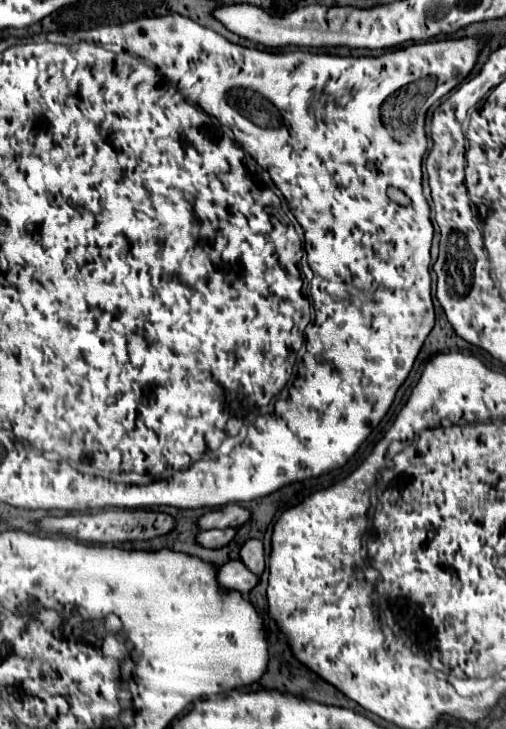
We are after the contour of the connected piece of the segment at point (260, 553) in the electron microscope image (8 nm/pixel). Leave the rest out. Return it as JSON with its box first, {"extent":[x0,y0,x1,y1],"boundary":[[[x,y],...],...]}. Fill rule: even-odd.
{"extent":[240,539,264,575],"boundary":[[[250,539],[242,545],[240,549],[240,561],[244,563],[244,567],[248,567],[248,571],[252,571],[254,575],[262,575],[264,571],[264,545],[258,539]]]}

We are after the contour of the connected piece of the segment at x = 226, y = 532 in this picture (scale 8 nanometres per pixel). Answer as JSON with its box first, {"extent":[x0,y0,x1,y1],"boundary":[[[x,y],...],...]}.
{"extent":[198,529,236,549],"boundary":[[[212,529],[212,531],[200,531],[198,533],[198,545],[206,547],[206,549],[218,549],[218,547],[224,547],[232,541],[236,529]]]}

